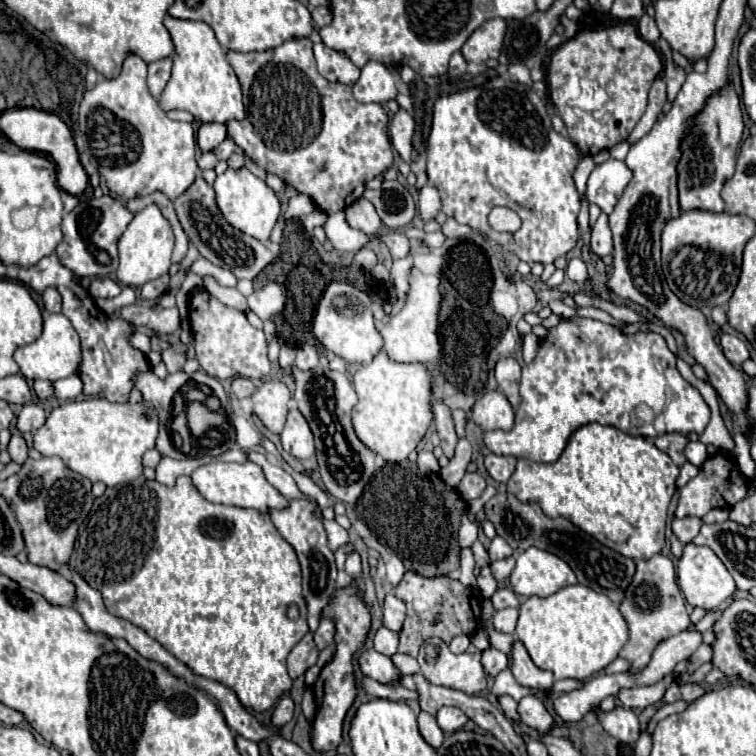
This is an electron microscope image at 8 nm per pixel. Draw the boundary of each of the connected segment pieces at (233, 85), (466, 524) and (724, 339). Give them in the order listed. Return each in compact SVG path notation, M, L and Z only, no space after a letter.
M165 17L163 25L167 27L173 43L175 43L175 57L173 57L173 71L167 87L163 89L159 105L163 111L169 109L183 109L189 111L195 121L201 123L225 123L229 119L243 119L243 95L241 85L233 67L227 61L227 51L215 39L213 29L201 21L183 21Z
M467 513L461 518L461 529L459 529L459 545L461 547L471 547L473 541L477 539L477 525L469 520Z
M723 333L723 335L719 337L719 345L721 345L721 349L723 349L723 355L725 355L735 367L741 367L741 363L749 359L749 351L747 351L745 343L743 343L739 337L735 337L735 335Z

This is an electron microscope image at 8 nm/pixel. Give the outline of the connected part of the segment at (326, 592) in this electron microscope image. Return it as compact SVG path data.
M305 499L291 501L291 505L283 511L271 511L269 513L275 529L281 533L281 537L295 549L301 571L303 571L303 597L307 601L308 626L311 631L319 627L321 613L329 605L333 591L335 591L335 577L337 577L337 567L331 549L327 547L327 537L321 519L313 517L313 505Z

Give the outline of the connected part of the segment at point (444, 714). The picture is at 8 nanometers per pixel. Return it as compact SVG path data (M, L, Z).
M443 707L437 711L435 715L439 727L449 735L449 733L455 733L459 731L465 723L467 723L467 715L463 711L459 711L457 707Z

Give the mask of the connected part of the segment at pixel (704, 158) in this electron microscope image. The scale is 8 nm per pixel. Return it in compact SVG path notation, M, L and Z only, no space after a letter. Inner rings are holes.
M727 85L723 91L715 93L705 109L695 117L691 135L685 137L681 145L681 161L679 161L679 205L681 211L703 209L721 213L725 203L721 199L721 187L727 179L733 177L735 171L735 153L743 135L743 117L739 109L739 99L733 85Z

